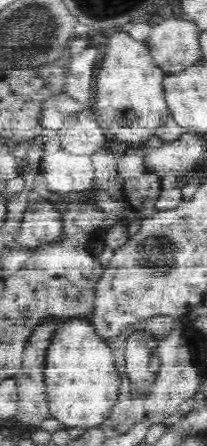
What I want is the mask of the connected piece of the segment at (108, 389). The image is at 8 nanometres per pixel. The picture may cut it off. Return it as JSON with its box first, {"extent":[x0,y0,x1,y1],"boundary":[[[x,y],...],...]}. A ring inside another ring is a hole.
{"extent":[44,318,122,429],"boundary":[[[76,318],[65,323],[53,336],[44,372],[51,417],[66,429],[96,428],[110,416],[119,399],[122,373],[114,366],[112,349],[96,334],[91,322]]]}

